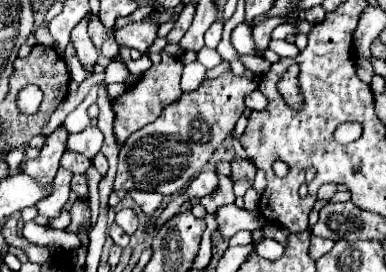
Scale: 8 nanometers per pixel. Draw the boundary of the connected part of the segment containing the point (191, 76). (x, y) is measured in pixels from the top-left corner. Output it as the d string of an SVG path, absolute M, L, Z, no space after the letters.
M198 60L192 62L192 64L186 64L184 74L182 74L182 90L184 92L196 90L204 80L204 72L206 72L206 68Z

